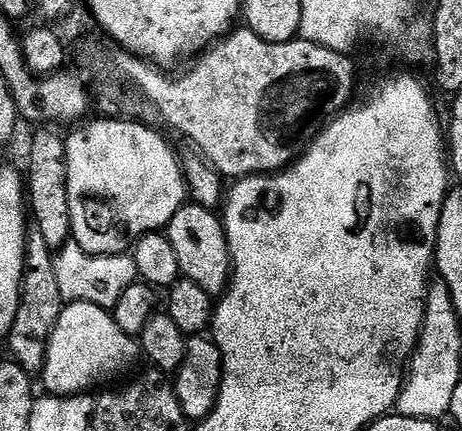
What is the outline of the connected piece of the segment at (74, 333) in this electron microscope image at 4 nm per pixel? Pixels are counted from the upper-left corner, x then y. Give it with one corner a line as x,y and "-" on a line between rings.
82,301
66,304
47,347
44,392
55,397
75,397
96,390
104,386
101,385
104,381
123,372
136,357
139,357
138,342
121,330
110,310

